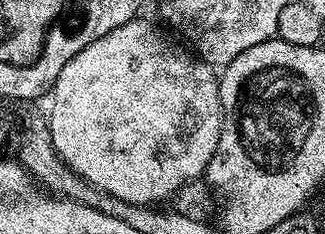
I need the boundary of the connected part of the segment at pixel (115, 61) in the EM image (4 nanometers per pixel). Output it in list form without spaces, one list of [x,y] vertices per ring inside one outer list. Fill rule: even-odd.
[[[136,17],[130,19],[125,25],[105,33],[105,37],[85,45],[85,49],[81,49],[81,53],[77,53],[77,57],[73,57],[69,61],[69,65],[65,65],[65,69],[61,69],[54,87],[51,88],[49,92],[51,112],[48,113],[47,124],[45,124],[51,137],[51,148],[59,156],[59,160],[73,173],[77,173],[85,182],[92,183],[96,189],[104,191],[107,195],[117,197],[121,201],[129,201],[129,205],[141,205],[142,207],[166,204],[163,202],[170,195],[172,198],[179,192],[181,185],[200,178],[206,172],[209,161],[217,149],[217,141],[221,137],[223,128],[223,106],[219,96],[219,75],[216,68],[212,67],[210,63],[206,63],[204,59],[200,59],[186,46],[178,47],[174,43],[176,40],[162,26],[159,27],[146,23],[143,17]]]

